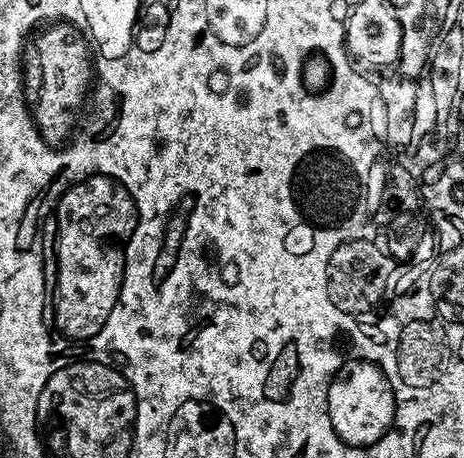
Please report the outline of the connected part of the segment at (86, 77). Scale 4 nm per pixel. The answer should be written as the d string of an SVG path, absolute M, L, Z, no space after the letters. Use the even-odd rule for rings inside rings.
M53 22L37 30L27 40L22 52L22 82L35 130L47 143L63 144L73 134L77 126L76 114L85 106L84 94L87 91L89 94L93 79L94 59L88 56L88 43L83 33L71 22Z

